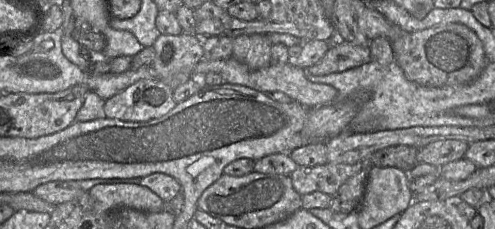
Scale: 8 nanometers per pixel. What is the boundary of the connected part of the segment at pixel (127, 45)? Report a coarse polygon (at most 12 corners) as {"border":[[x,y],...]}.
{"border":[[110,25],[106,47],[91,51],[90,62],[133,57],[144,47],[129,31]]}

